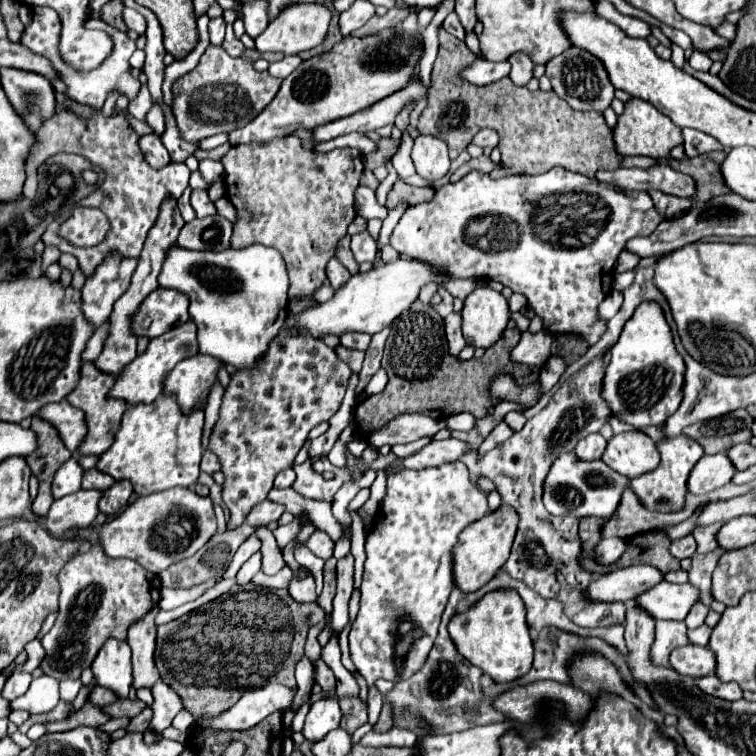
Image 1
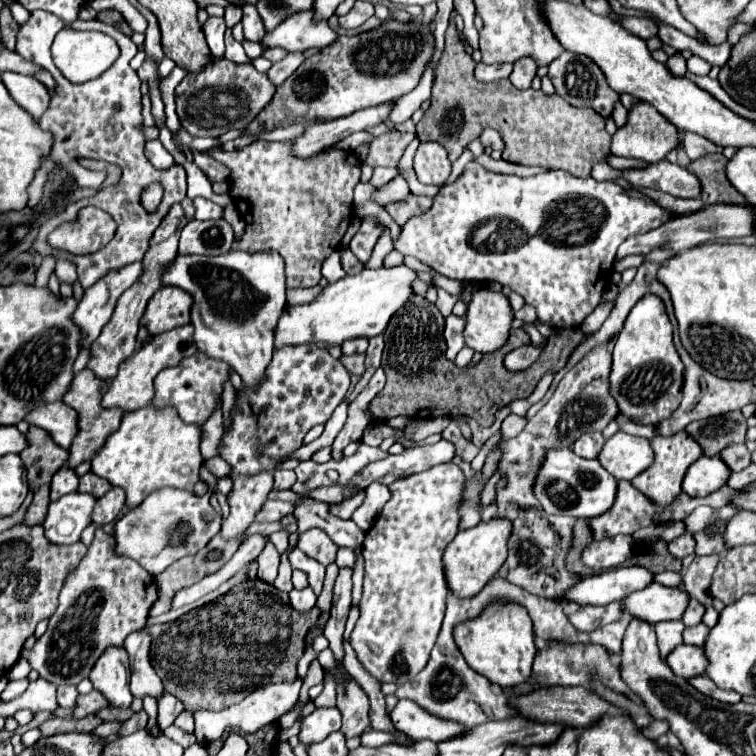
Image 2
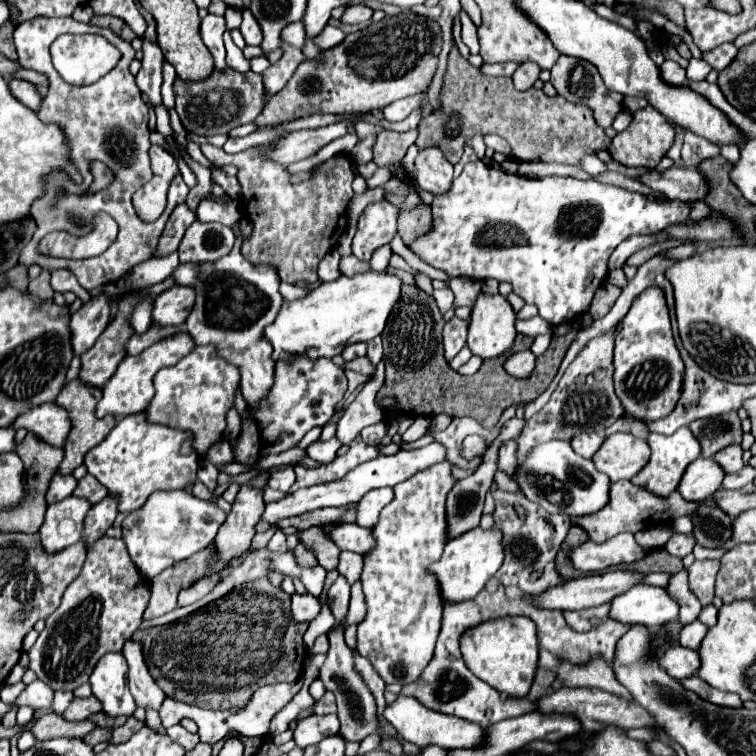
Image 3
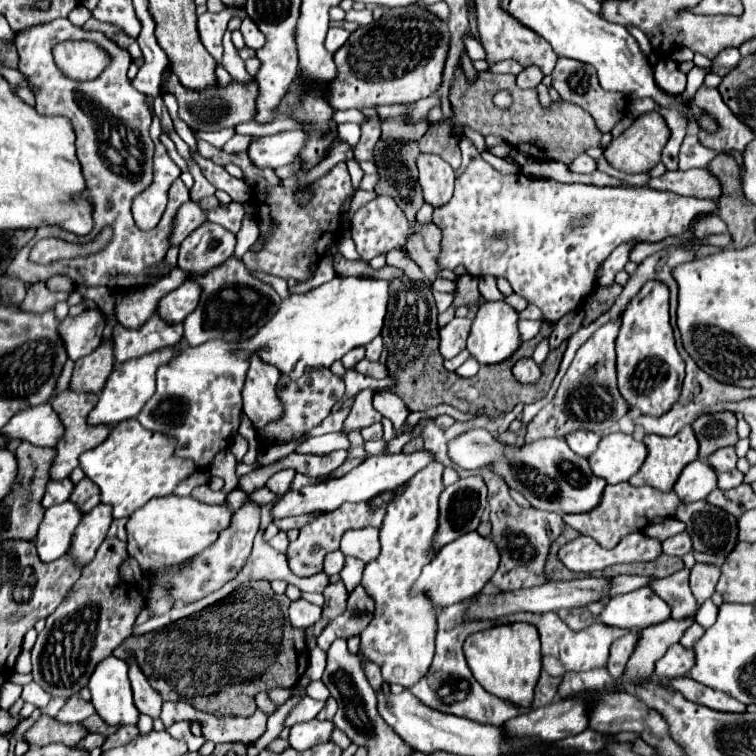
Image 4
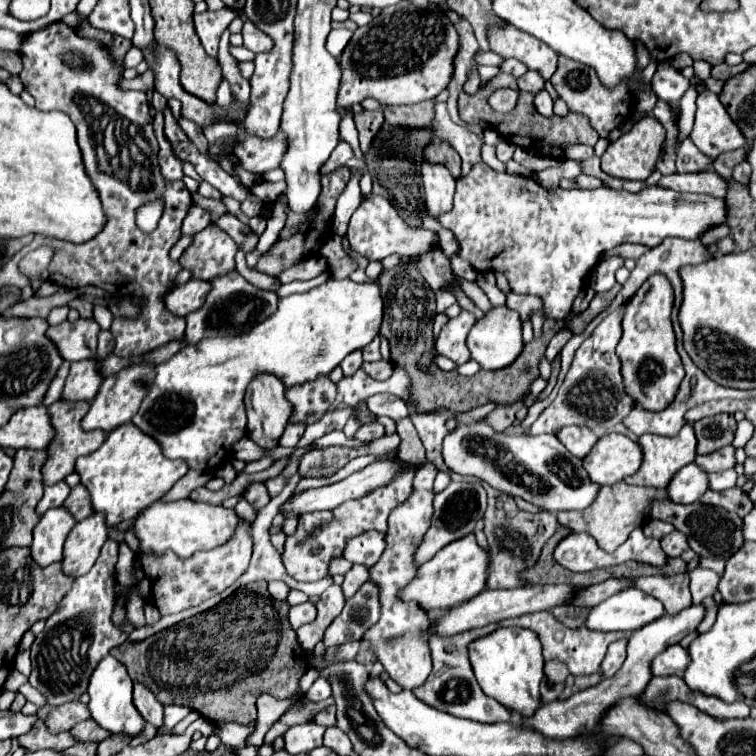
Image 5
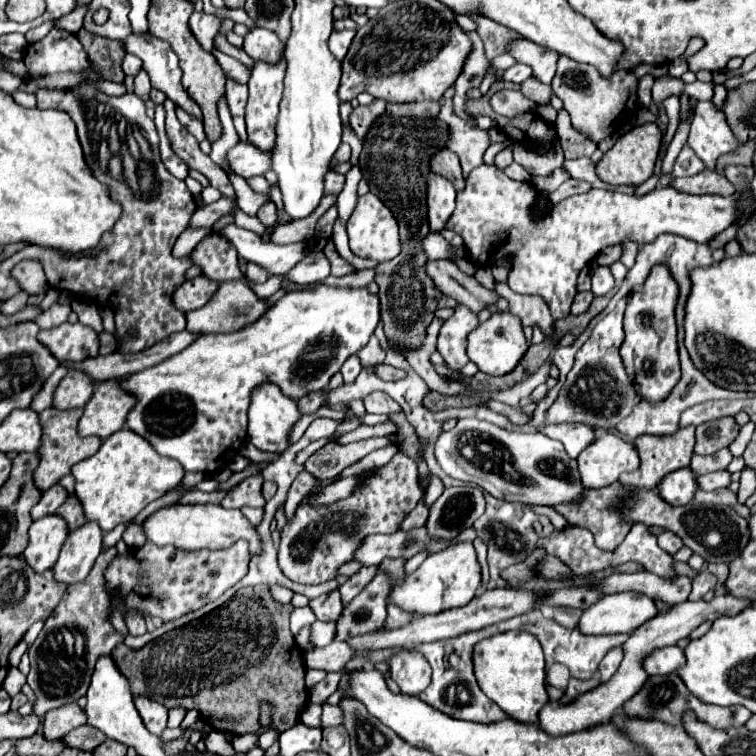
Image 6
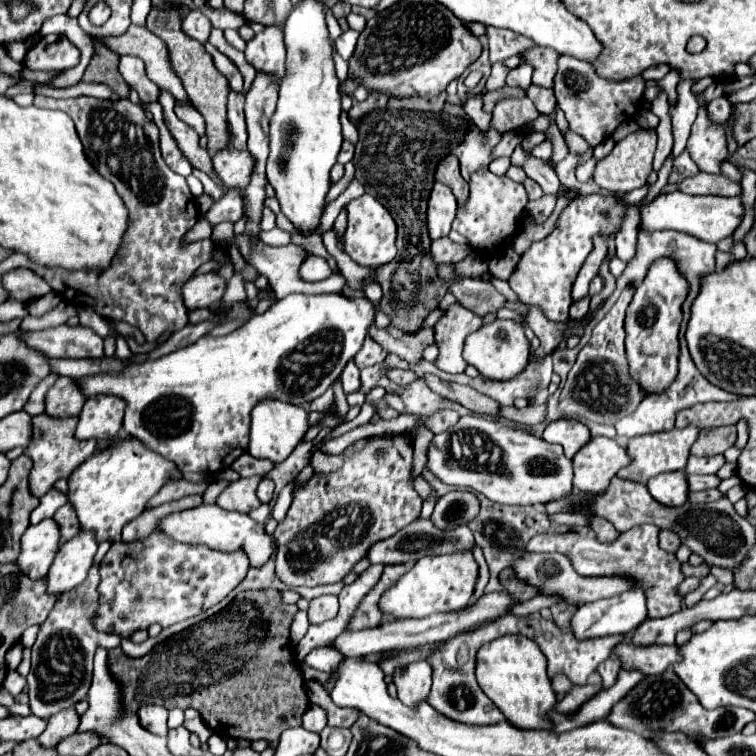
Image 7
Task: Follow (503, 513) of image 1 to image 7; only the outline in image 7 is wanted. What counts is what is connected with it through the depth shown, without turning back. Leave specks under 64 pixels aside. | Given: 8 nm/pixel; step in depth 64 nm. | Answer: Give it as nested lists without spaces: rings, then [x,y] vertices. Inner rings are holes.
[[[454,552],[442,556],[424,556],[398,578],[398,582],[388,588],[380,600],[378,608],[382,614],[388,614],[396,620],[402,618],[424,618],[434,612],[456,612],[470,604],[474,584],[478,578],[478,564],[472,552]]]

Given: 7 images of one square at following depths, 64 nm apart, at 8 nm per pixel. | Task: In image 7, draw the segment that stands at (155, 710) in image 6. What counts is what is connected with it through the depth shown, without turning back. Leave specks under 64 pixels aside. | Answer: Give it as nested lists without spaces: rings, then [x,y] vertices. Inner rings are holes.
[[[142,706],[138,710],[138,718],[140,718],[140,724],[152,734],[164,736],[168,732],[168,726],[166,726],[168,710],[164,706]]]

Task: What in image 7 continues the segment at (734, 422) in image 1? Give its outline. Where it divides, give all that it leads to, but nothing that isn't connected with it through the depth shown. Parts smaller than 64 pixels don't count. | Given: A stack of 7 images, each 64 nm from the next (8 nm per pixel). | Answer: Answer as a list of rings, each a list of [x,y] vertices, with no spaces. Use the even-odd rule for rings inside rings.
[[[736,426],[706,428],[706,430],[700,430],[698,440],[690,448],[690,454],[694,456],[724,454],[730,446],[734,446],[734,442],[736,442]]]

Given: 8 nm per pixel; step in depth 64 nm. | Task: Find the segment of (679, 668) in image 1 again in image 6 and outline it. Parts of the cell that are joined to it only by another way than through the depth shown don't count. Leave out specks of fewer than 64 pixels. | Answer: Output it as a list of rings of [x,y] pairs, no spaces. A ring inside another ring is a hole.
[[[666,646],[666,648],[658,648],[656,652],[650,652],[648,656],[644,656],[642,666],[650,676],[656,674],[672,674],[678,668],[682,668],[686,656],[684,650],[678,646]]]

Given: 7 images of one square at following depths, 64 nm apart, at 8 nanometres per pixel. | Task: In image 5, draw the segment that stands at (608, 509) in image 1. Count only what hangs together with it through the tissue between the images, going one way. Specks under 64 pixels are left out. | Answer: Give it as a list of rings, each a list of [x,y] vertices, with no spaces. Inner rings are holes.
[[[480,420],[458,424],[442,442],[442,458],[450,472],[484,480],[498,492],[522,498],[550,512],[584,510],[600,490],[600,486],[590,482],[582,460],[572,456],[554,434],[508,436]]]

